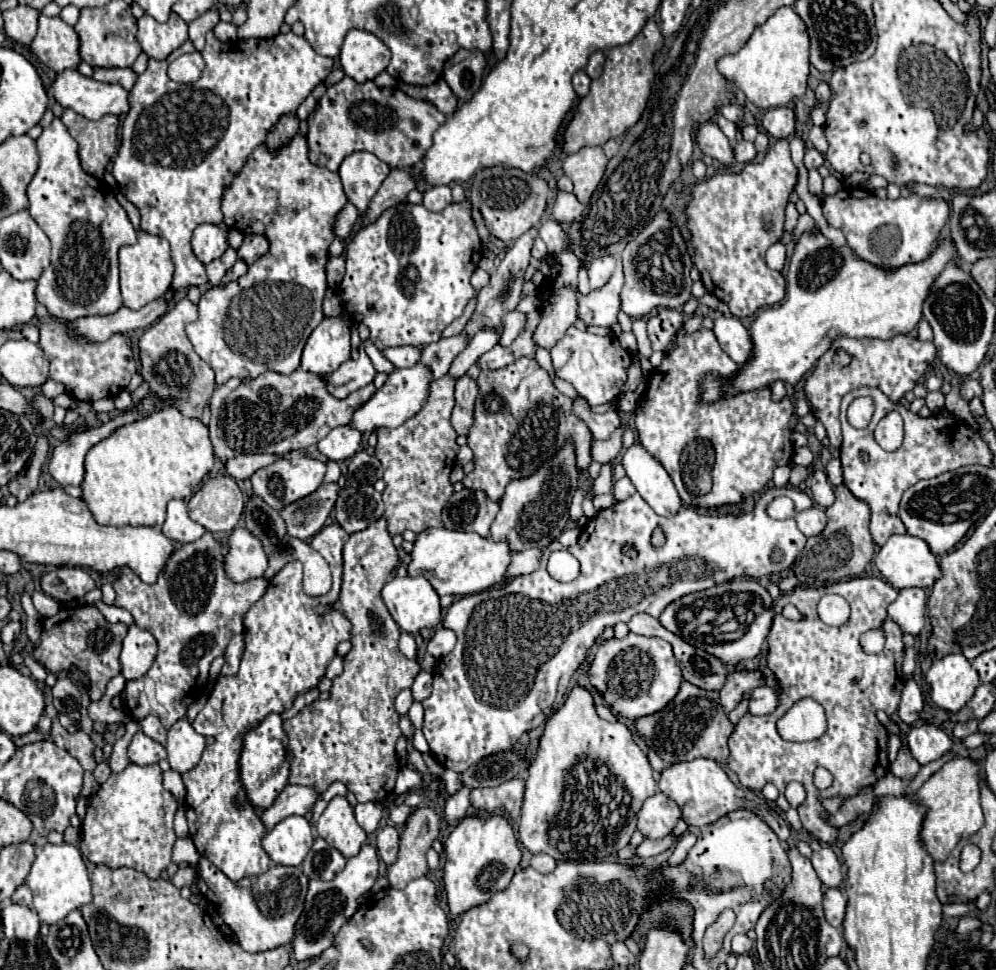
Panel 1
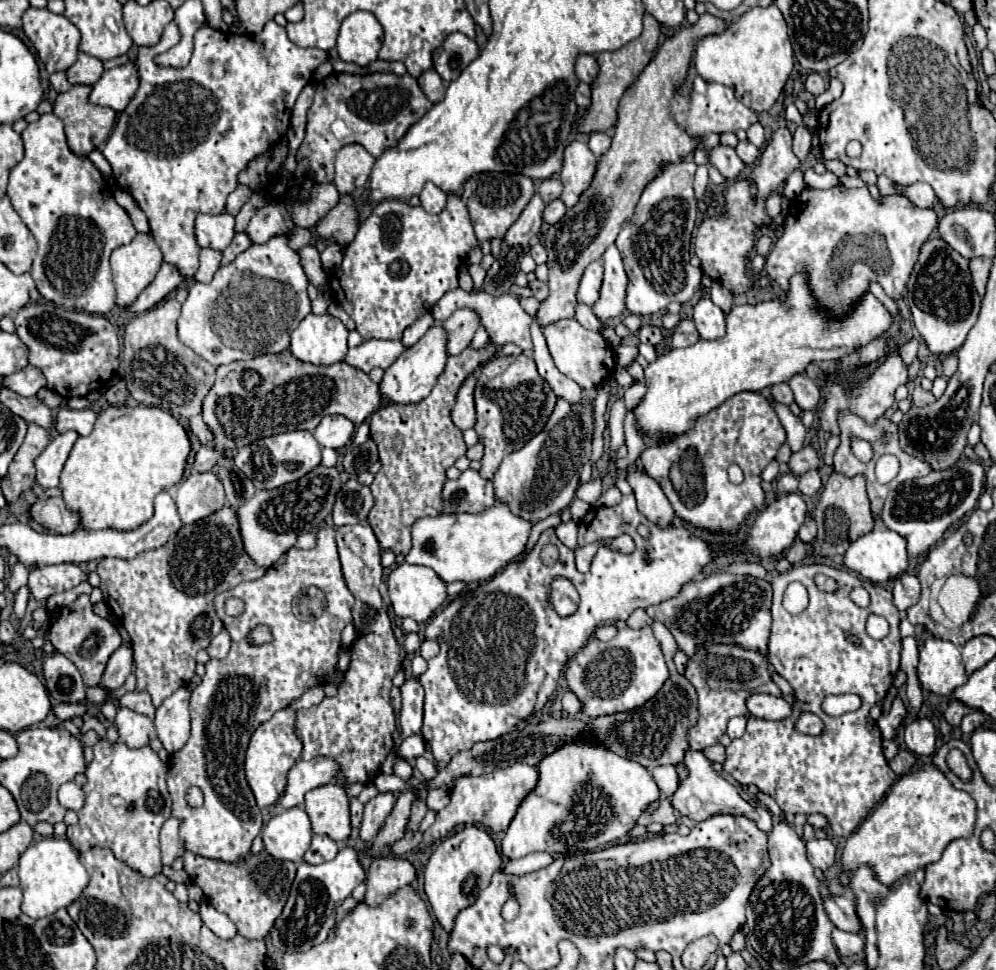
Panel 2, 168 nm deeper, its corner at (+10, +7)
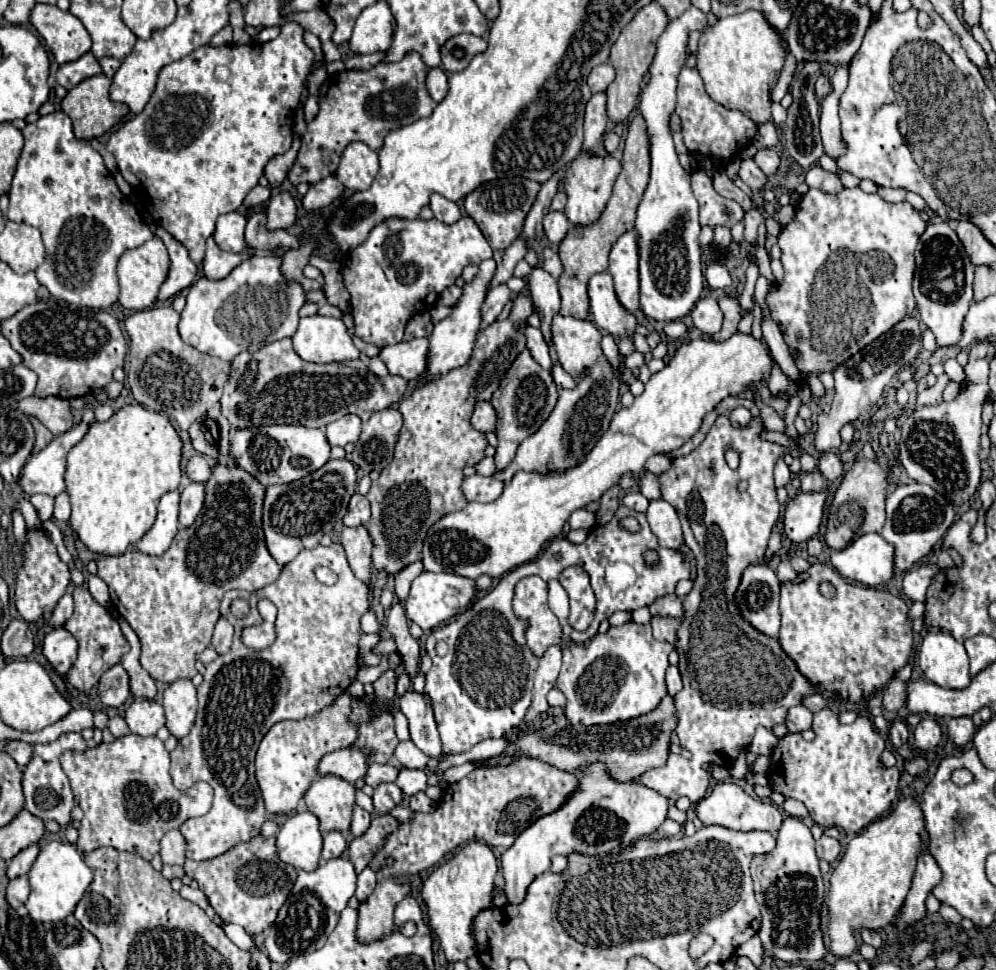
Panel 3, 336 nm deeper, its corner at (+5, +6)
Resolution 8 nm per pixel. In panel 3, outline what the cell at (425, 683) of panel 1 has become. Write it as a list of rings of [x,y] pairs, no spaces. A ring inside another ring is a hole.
[[[407,691],[399,697],[399,709],[409,721],[411,741],[429,757],[441,757],[441,739],[433,719],[429,697],[417,691]]]

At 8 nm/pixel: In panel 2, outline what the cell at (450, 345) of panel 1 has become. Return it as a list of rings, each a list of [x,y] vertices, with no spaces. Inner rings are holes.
[[[466,308],[456,310],[448,320],[444,320],[440,326],[446,330],[446,350],[448,354],[460,354],[472,340],[474,332],[478,330],[478,316],[474,312],[468,312]]]

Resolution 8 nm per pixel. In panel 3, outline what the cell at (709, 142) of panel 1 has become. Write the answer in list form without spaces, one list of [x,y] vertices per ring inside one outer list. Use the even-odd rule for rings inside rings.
[[[753,159],[741,161],[739,177],[741,177],[741,181],[747,183],[753,191],[761,191],[761,189],[767,185],[767,175],[757,167],[757,163],[755,163]]]

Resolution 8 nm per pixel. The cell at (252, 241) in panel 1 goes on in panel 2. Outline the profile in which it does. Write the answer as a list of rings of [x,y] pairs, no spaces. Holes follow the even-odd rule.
[[[270,202],[264,208],[256,210],[256,214],[250,218],[246,234],[252,240],[252,244],[264,244],[276,234],[288,234],[292,228],[294,222],[288,216],[284,204]]]

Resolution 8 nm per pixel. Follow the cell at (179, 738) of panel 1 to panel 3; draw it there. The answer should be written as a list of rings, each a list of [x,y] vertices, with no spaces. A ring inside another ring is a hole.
[[[177,679],[163,693],[163,707],[167,715],[167,729],[177,739],[185,737],[195,721],[197,689],[191,679]]]

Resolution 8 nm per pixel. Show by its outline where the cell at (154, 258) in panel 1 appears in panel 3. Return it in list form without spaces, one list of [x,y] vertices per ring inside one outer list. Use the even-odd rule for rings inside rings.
[[[153,237],[151,241],[147,241],[145,245],[137,247],[137,249],[129,249],[121,255],[119,265],[117,265],[117,277],[119,277],[119,285],[121,285],[121,295],[119,295],[119,303],[127,309],[147,309],[157,301],[157,293],[161,283],[167,279],[169,273],[169,255],[167,255],[167,247],[163,245],[163,241],[159,237]]]

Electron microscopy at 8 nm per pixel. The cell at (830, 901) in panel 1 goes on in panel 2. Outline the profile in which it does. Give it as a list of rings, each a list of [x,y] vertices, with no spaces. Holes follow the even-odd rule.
[[[830,894],[824,900],[824,910],[836,928],[844,932],[860,932],[860,920],[856,916],[856,906],[852,898]]]

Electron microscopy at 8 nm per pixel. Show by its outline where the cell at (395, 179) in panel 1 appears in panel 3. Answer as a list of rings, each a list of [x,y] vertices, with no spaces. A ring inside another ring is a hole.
[[[309,241],[301,243],[301,249],[289,249],[281,261],[281,275],[285,281],[299,283],[303,287],[303,291],[311,291],[311,289],[321,291],[324,283],[323,276],[309,279],[303,275],[303,267],[307,265],[311,253],[313,253],[313,245]]]

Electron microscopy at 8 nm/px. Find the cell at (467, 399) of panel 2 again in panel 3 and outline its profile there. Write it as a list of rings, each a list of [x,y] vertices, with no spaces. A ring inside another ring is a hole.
[[[479,401],[479,403],[475,405],[475,411],[473,411],[471,421],[473,421],[473,427],[475,427],[477,431],[491,433],[491,431],[495,431],[497,413],[495,413],[495,409],[493,409],[491,403],[487,403],[487,401]]]

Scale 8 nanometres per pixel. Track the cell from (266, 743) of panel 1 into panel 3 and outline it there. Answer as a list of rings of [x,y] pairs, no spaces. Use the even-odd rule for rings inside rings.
[[[345,691],[333,705],[329,705],[329,709],[323,709],[315,717],[301,721],[279,721],[273,725],[273,729],[269,729],[255,757],[255,775],[265,799],[267,813],[277,815],[295,811],[309,785],[317,779],[317,765],[321,757],[335,749],[351,747],[357,741],[359,727],[349,719],[351,701],[351,693]]]

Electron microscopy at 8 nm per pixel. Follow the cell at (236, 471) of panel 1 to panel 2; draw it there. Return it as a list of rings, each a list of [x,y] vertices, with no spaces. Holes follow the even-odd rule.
[[[202,446],[196,454],[196,460],[194,460],[194,470],[196,472],[210,472],[218,462],[220,458],[224,458],[224,454],[216,448],[208,448],[208,446]]]

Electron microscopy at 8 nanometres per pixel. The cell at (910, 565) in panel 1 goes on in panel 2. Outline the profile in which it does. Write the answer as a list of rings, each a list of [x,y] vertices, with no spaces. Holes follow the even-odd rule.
[[[874,528],[872,532],[860,536],[858,540],[850,544],[848,552],[844,554],[844,564],[870,582],[894,580],[902,576],[910,566],[908,552],[906,552],[906,540],[898,532],[892,532],[888,528]]]

